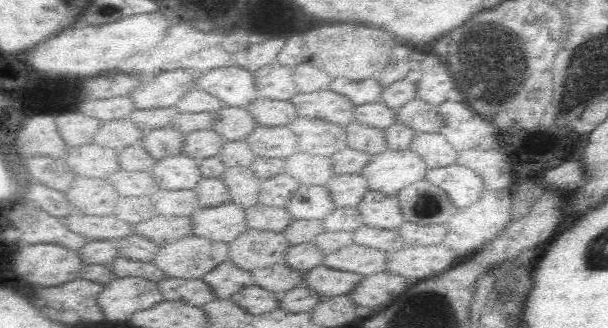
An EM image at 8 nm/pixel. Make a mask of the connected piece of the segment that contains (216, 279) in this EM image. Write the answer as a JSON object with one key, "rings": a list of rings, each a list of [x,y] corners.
{"rings":[[[225,260],[211,269],[211,273],[203,275],[203,282],[211,287],[217,299],[230,298],[244,287],[253,286],[251,272],[237,268],[233,262]]]}

